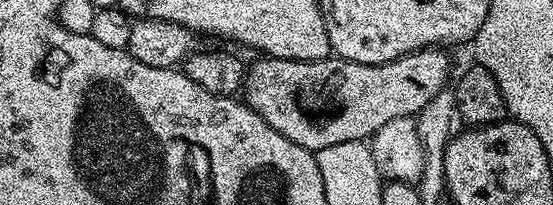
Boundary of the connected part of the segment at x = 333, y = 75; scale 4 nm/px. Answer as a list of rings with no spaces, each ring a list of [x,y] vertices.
[[[431,47],[420,49],[409,55],[403,56],[398,60],[391,60],[385,64],[359,64],[358,62],[350,62],[339,58],[325,58],[322,60],[279,60],[277,56],[269,56],[267,58],[256,58],[253,64],[247,65],[244,82],[242,85],[242,100],[249,108],[252,108],[257,114],[267,122],[274,130],[278,130],[278,134],[282,134],[286,138],[290,138],[290,142],[294,142],[298,146],[308,148],[312,153],[317,153],[323,147],[335,146],[339,143],[354,142],[355,140],[367,141],[372,138],[376,132],[386,126],[388,122],[400,119],[404,116],[413,117],[421,110],[424,110],[428,103],[435,98],[439,92],[445,89],[448,78],[448,58],[443,53],[443,49]]]

